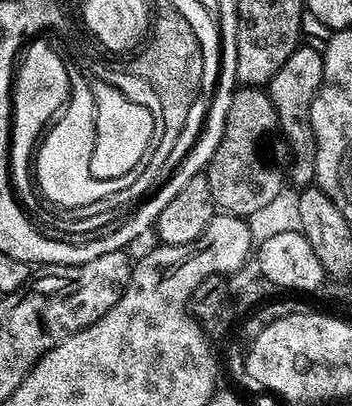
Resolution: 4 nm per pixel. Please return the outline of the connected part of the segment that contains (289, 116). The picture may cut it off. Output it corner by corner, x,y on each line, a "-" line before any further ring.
306,44
299,45
298,49
292,52
292,56
284,60
282,67
270,77
268,83
268,93
276,108
281,137
286,137
286,142
294,153
294,163
291,164
290,170
288,166
288,178
298,188
311,185
315,181
316,140
312,132
310,109
321,83
322,50
313,50

